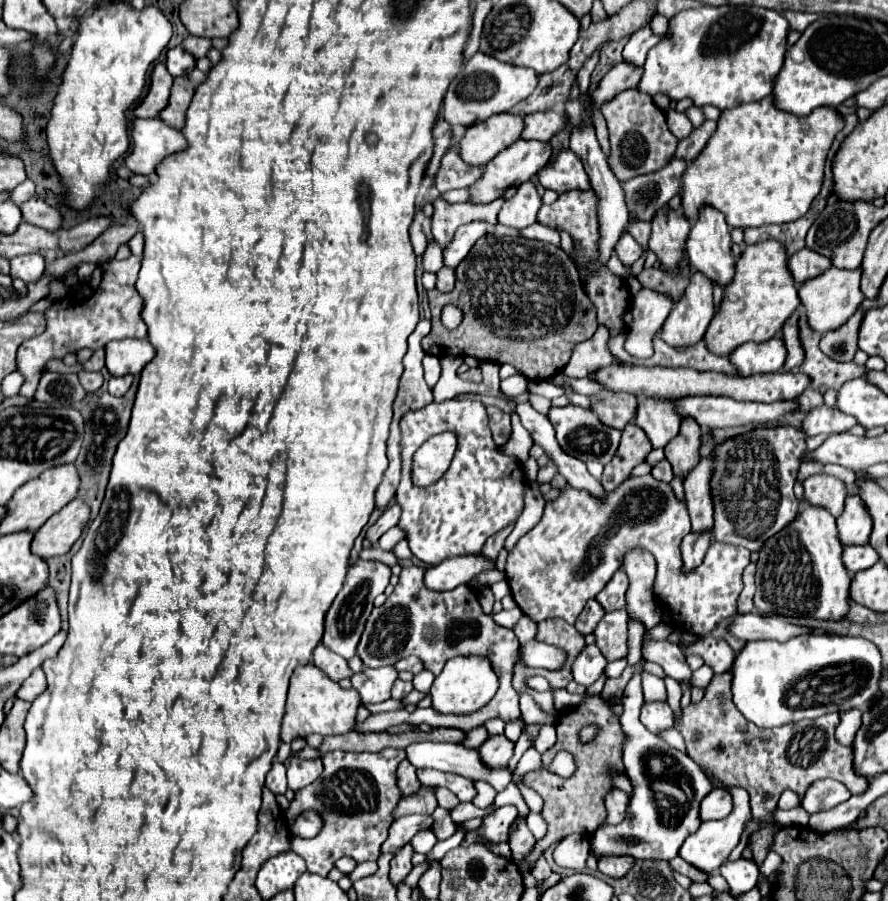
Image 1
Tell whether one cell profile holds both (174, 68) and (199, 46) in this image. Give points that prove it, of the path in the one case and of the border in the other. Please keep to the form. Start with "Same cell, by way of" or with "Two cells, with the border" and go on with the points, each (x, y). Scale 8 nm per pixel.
Two cells, with the border (181, 45), (182, 48), (186, 50), (186, 52), (189, 52), (192, 56), (194, 56), (194, 58), (197, 59)

